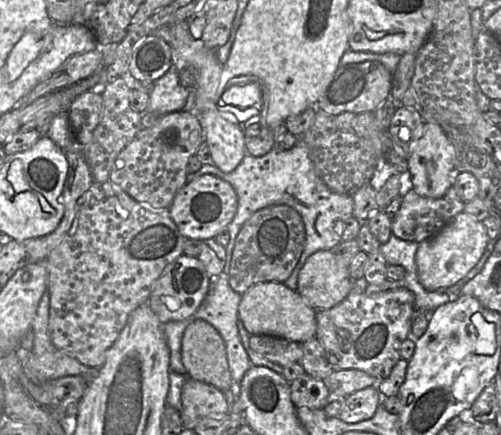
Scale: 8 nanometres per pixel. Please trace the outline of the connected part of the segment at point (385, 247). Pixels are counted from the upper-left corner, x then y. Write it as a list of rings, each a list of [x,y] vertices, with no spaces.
[[[393,234],[386,243],[381,244],[380,252],[386,263],[388,265],[400,265],[405,269],[404,277],[398,281],[414,282],[415,274],[417,275],[415,255],[418,246],[419,243],[417,242],[402,240]]]

